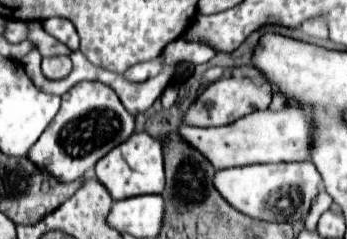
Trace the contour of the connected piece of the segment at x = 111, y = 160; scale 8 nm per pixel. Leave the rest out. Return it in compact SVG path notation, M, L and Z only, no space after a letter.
M133 133L125 143L117 145L107 157L99 159L95 165L97 179L107 187L115 201L145 195L145 193L163 193L165 189L165 167L163 167L163 145L159 139L149 133Z

